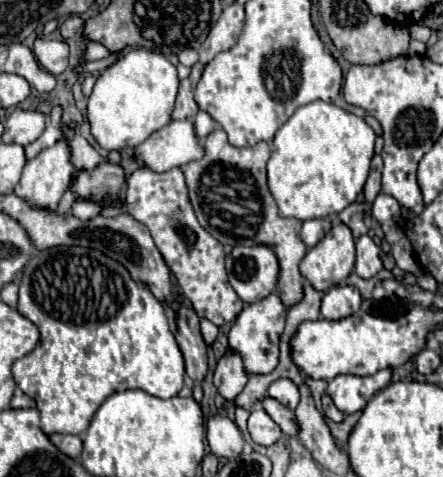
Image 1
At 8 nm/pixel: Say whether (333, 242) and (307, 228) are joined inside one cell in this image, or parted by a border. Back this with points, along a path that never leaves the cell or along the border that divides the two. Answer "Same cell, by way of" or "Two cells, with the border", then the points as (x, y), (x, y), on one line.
Two cells, with the border (308, 249), (315, 247), (330, 232), (330, 229), (332, 229), (333, 227), (334, 221)

